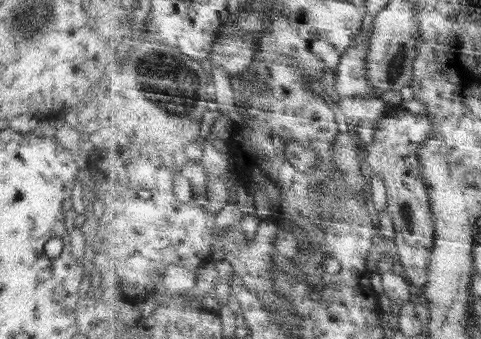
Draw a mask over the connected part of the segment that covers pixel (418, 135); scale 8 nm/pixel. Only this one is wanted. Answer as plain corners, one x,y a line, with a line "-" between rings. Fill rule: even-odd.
400,105
392,107
391,115
381,123
374,142
363,148
368,151
372,172
379,174
388,191
387,209
396,225
398,260
404,266
411,285
420,293
429,282
429,270
433,262
437,233
436,220
433,218
433,207
429,186
425,185
422,176
421,148
433,132
433,121
428,115
411,114
401,110

